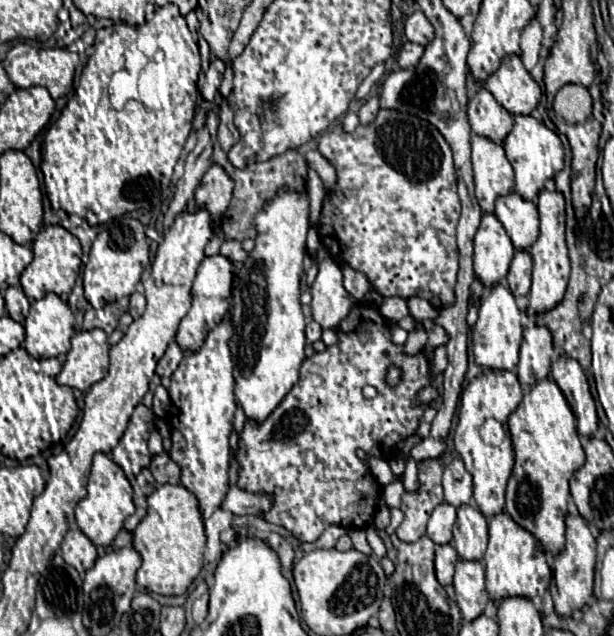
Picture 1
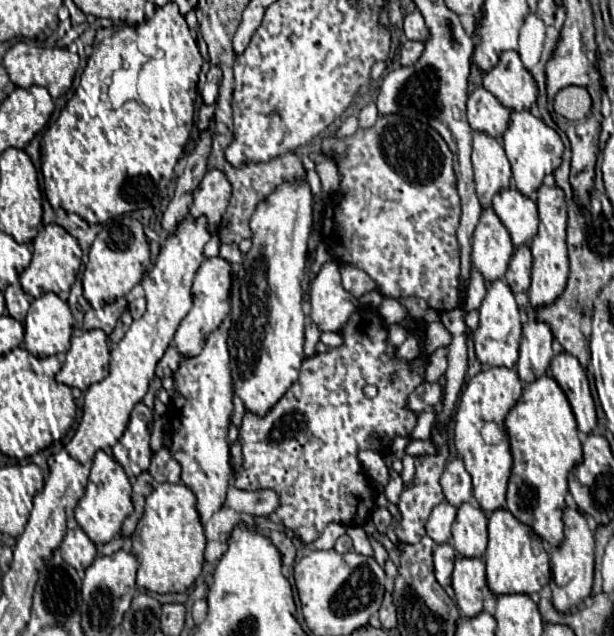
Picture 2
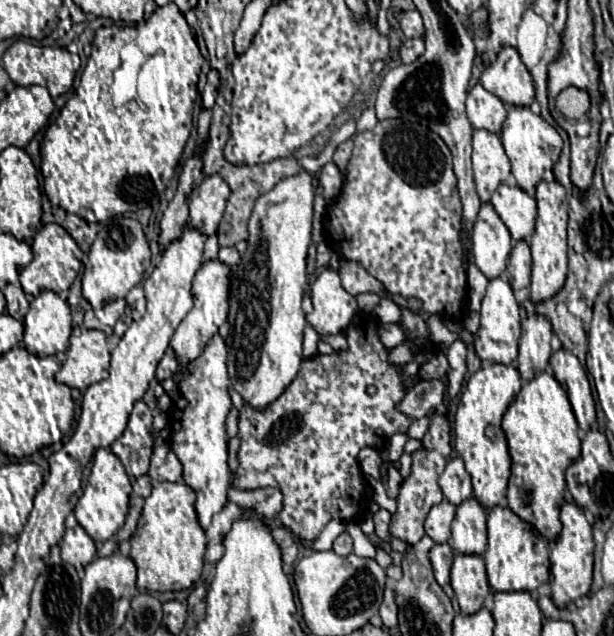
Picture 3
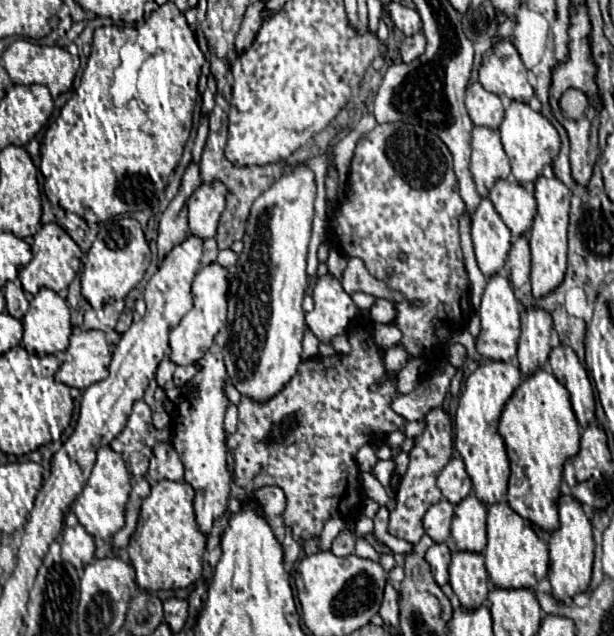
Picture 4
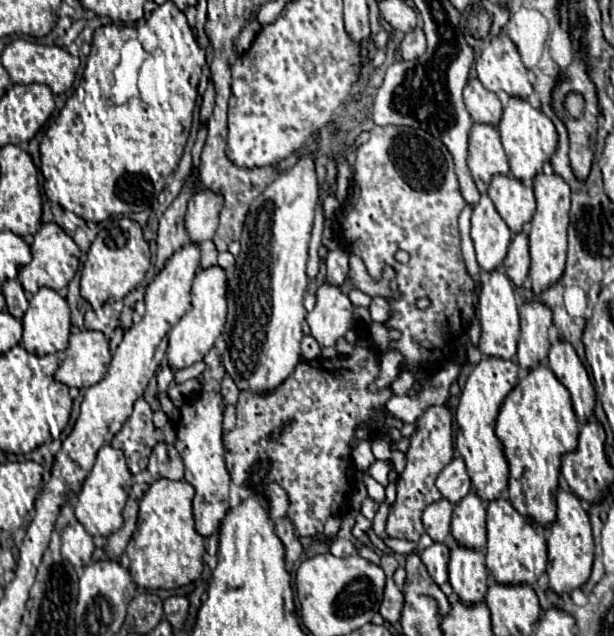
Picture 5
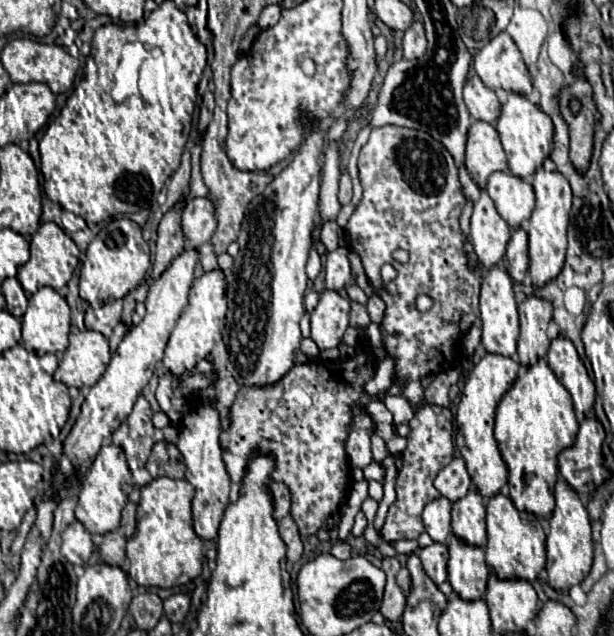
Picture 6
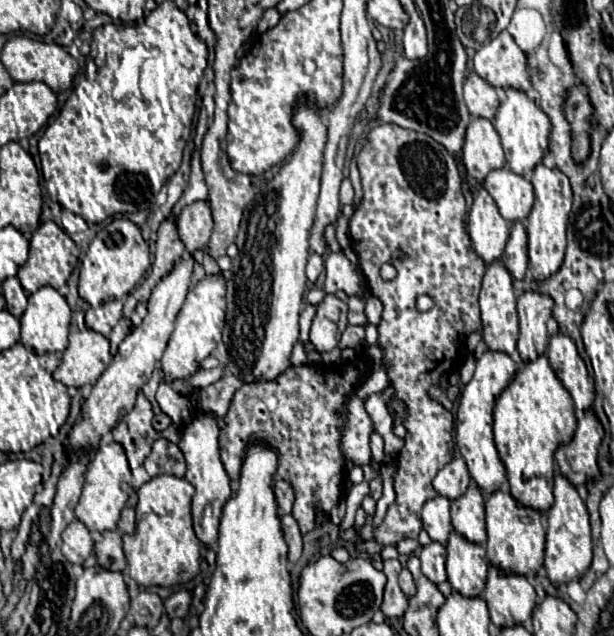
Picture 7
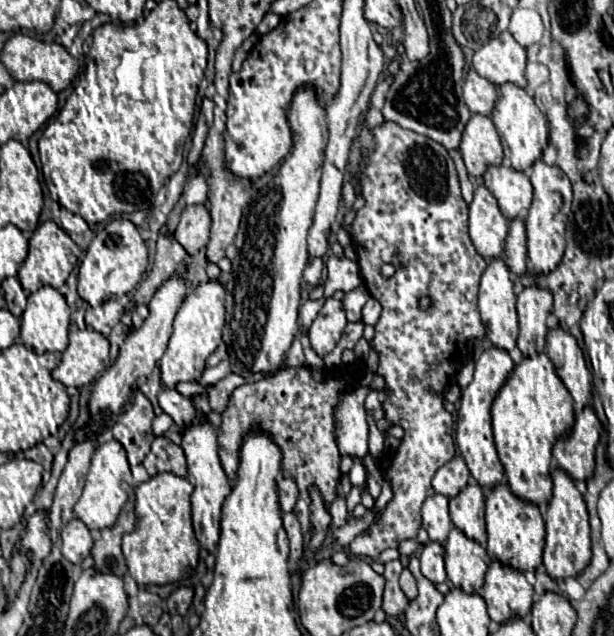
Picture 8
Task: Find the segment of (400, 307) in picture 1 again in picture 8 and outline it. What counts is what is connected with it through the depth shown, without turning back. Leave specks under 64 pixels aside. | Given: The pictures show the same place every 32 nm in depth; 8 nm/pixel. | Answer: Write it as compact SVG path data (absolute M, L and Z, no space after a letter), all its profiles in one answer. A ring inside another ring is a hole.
M368 298L366 306L362 308L362 322L364 324L376 324L376 320L380 318L380 312L382 312L380 302L374 298Z

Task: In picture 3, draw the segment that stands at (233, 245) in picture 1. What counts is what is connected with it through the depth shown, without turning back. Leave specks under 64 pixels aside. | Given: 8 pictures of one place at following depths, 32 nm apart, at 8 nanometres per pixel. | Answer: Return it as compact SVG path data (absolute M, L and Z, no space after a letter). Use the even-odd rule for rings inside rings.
M230 246L230 248L222 248L220 254L218 254L218 260L226 266L232 266L232 264L238 264L240 262L240 254Z

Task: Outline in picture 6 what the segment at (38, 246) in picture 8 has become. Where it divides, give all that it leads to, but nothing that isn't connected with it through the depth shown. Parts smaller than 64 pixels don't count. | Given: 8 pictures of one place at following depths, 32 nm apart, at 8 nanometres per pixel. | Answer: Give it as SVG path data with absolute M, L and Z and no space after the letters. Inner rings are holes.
M46 222L36 230L36 234L32 234L30 260L18 270L18 280L20 280L22 288L30 294L34 294L42 286L50 286L54 290L60 290L62 286L66 286L74 268L78 266L78 256L80 256L80 250L72 238L58 224ZM68 262L70 262L70 266L68 266Z

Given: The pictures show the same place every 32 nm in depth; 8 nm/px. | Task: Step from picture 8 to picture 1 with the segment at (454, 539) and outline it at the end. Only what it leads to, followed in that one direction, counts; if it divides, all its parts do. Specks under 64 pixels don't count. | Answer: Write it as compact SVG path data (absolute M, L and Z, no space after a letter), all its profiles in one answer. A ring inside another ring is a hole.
M458 560L454 572L454 590L464 620L474 620L484 612L488 592L484 586L484 566L480 560Z

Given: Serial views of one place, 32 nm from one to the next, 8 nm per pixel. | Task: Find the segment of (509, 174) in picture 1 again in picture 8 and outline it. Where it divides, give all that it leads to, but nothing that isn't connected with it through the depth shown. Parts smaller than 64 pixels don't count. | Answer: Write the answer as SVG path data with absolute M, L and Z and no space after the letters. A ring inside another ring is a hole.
M472 114L472 118L468 120L462 132L460 152L468 168L468 174L472 176L482 176L488 164L502 162L500 136L488 116Z

